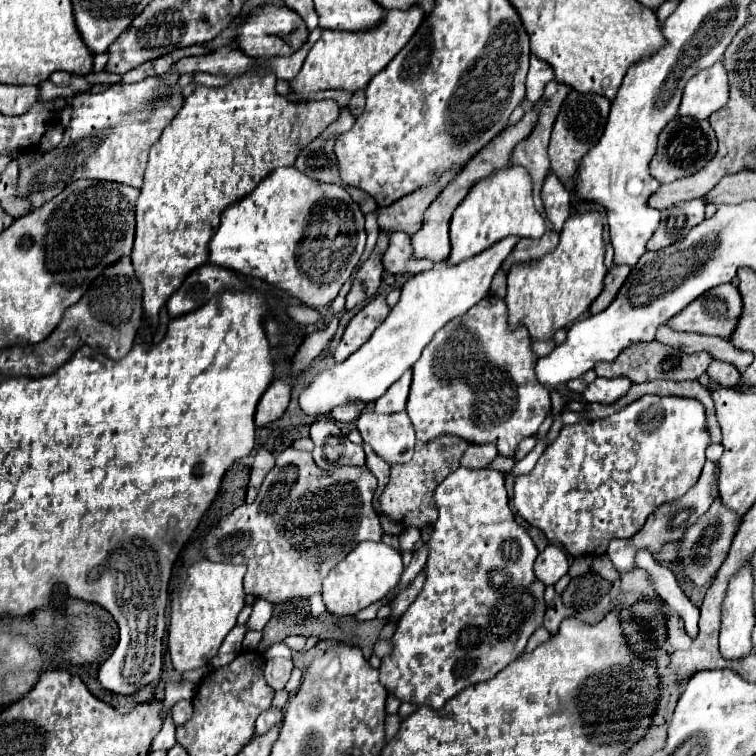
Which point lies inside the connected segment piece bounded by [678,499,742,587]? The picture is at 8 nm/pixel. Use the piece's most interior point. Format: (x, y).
(704, 546)

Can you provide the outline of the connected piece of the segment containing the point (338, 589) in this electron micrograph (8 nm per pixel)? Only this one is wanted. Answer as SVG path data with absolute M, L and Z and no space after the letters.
M382 541L360 543L324 579L324 589L322 589L324 605L326 605L328 613L338 615L338 617L356 615L364 607L368 607L368 605L376 603L378 599L386 597L398 585L402 571L404 571L402 555L394 547L390 547Z

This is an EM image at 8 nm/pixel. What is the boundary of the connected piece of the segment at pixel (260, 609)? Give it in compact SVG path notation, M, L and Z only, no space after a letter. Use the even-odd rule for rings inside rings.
M256 599L254 613L246 625L248 625L248 629L254 629L254 631L264 629L264 625L270 621L270 617L272 617L272 603L266 599Z

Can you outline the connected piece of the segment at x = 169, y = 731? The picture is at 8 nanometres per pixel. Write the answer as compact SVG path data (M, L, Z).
M168 713L168 717L164 719L164 725L160 729L160 733L154 737L152 741L152 751L158 751L158 749L170 749L172 745L176 743L176 725L172 721L172 715Z

